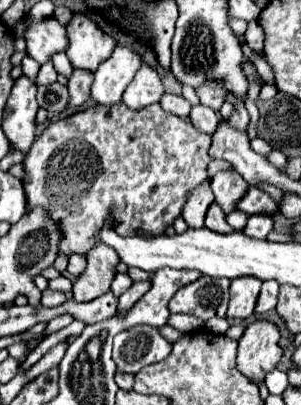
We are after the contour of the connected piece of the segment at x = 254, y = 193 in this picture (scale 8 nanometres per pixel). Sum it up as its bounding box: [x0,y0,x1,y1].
[237,187,277,215]

